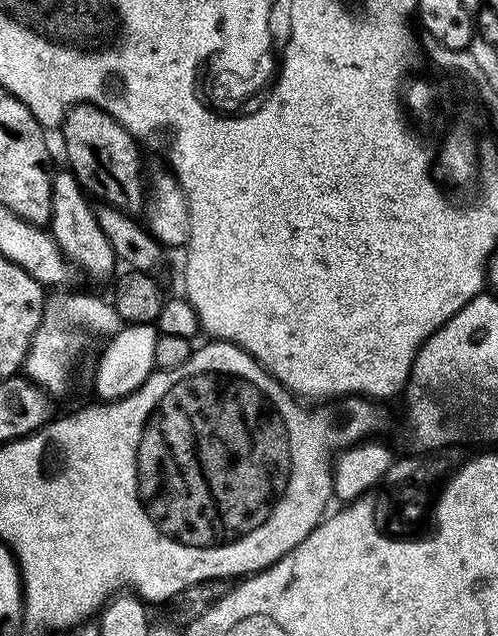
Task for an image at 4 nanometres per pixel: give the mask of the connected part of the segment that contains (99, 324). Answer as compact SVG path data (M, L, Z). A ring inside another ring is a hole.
M69 290L58 291L61 292L58 296L50 295L46 299L45 319L41 321L23 365L24 375L53 398L63 395L69 388L69 371L73 368L73 338L68 334L69 328L86 328L89 332L98 332L102 338L108 338L122 327L119 314L108 299L65 291Z

